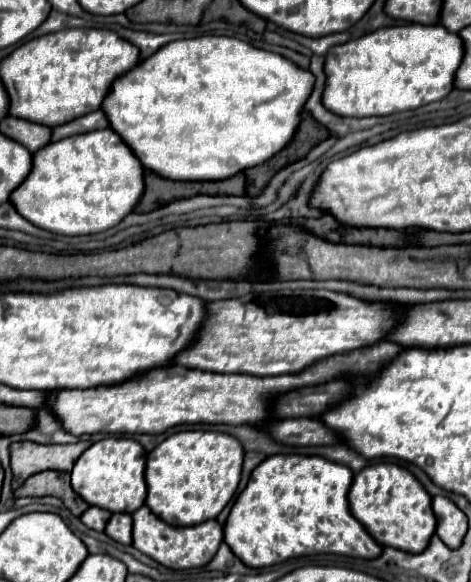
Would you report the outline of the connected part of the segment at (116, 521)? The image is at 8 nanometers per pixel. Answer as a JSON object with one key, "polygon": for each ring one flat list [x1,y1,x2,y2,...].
{"polygon":[[113,514,105,534,121,544,131,544,131,514]]}

